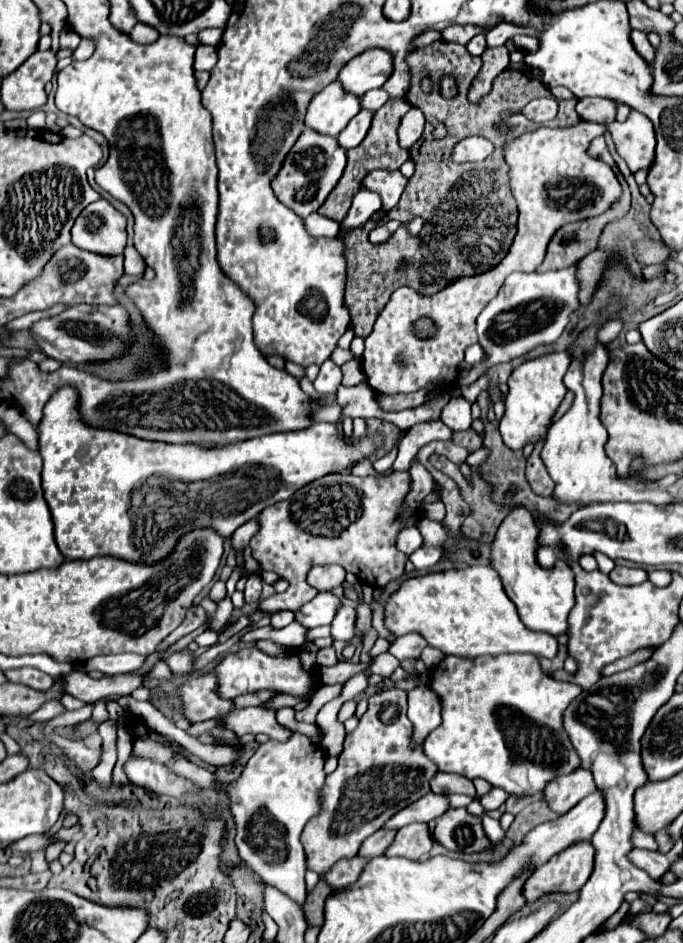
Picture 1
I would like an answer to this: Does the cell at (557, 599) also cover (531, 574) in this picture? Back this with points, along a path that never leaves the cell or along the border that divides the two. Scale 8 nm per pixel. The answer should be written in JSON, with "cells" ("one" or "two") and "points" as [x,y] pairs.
{"cells":"one","points":[[544,588]]}

